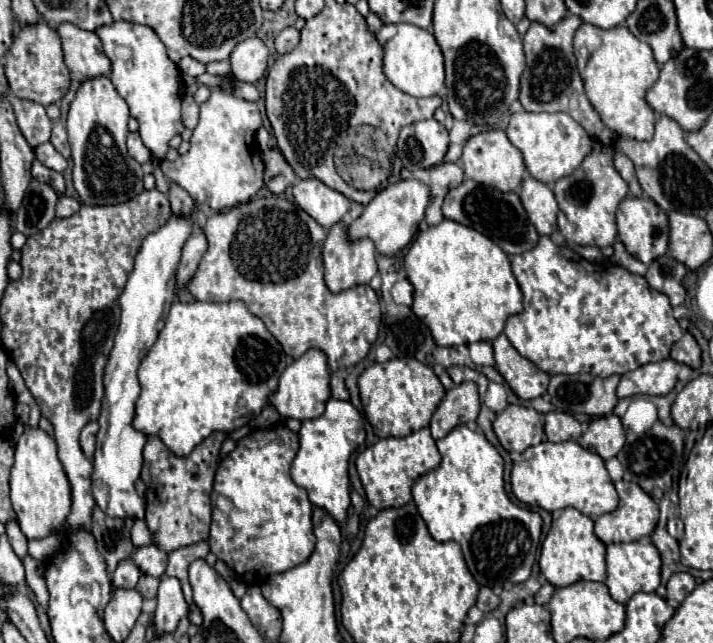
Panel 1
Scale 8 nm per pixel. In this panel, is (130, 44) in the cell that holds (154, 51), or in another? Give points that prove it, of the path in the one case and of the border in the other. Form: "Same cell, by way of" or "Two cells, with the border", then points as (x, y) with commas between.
Same cell, by way of (142, 50)

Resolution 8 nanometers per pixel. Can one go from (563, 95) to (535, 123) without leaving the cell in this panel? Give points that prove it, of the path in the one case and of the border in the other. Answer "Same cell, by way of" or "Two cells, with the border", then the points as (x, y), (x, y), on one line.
Two cells, with the border (523, 110), (534, 113), (565, 112), (573, 120), (576, 120), (595, 142)

